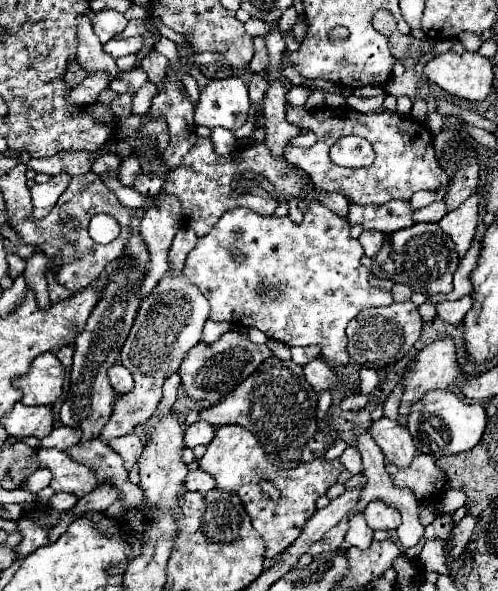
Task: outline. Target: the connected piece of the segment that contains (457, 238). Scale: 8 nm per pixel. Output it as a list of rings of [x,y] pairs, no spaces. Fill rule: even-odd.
[[[471,195],[459,209],[449,211],[439,221],[439,227],[443,229],[443,233],[447,233],[453,239],[459,259],[463,259],[463,255],[467,253],[467,249],[475,237],[477,205],[479,205],[479,195]]]

